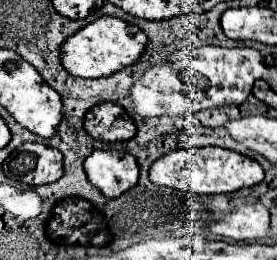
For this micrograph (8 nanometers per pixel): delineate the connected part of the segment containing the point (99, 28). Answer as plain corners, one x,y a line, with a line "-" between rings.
100,17
90,25
86,25
84,29
80,29
78,33
74,33
70,39
66,39
66,43
62,45
62,65
72,75
78,75
84,79
108,77
132,65
134,61
138,61
146,45
148,45
148,37
146,33
142,33
140,27
126,23
124,19
118,19
118,17

